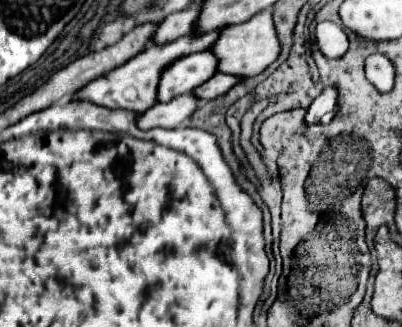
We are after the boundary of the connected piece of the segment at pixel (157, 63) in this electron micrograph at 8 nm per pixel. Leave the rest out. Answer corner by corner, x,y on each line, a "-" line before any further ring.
217,28
213,32
205,32
205,34
197,34
193,30
187,36
181,36
173,42
151,44
141,54
137,54
133,60
123,64
121,68
115,68
113,72
105,74
105,76
93,80
93,84
85,86
83,92
81,92
81,98
87,98
95,104
109,106
109,108
125,108
125,110
133,110
133,112
145,112
145,110
149,110
151,106
157,104
157,86
159,86
159,80
161,80
161,72
169,64
173,64
173,60
179,60
181,56
211,50
213,44
217,42
219,32
223,32
223,28

